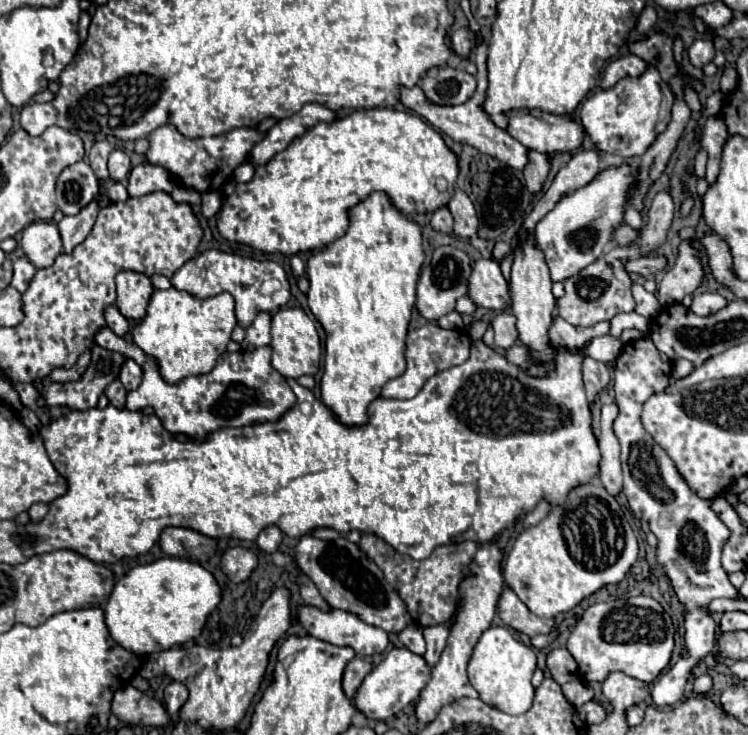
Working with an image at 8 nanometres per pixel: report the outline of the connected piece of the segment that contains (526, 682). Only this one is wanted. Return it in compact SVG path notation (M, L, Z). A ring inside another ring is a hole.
M504 626L488 628L474 646L474 654L468 662L468 678L474 690L480 694L480 700L512 716L530 710L530 704L534 700L534 686L530 680L534 670L536 654L532 652L532 648L514 640L512 632Z

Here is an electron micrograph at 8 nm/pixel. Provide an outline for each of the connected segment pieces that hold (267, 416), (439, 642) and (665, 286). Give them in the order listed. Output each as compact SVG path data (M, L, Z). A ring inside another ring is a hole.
M102 328L96 334L94 342L106 350L114 350L124 354L126 358L132 358L142 368L142 384L138 386L138 390L128 394L126 408L154 408L154 414L162 420L162 426L172 434L186 434L194 440L204 440L218 428L242 428L250 424L276 422L296 404L294 392L270 364L270 346L262 346L250 352L224 352L210 372L188 376L176 384L168 384L160 376L160 368L154 358L146 356L136 344L116 336L110 328Z
M454 616L446 622L446 624L436 624L430 628L424 628L424 640L426 640L426 662L430 666L434 666L440 660L440 654L446 646L448 634L450 634L450 624L454 624Z
M682 240L678 246L676 264L664 274L660 282L658 302L662 306L678 304L686 294L694 294L694 290L702 284L702 280L704 280L704 268L698 250L692 246L692 240Z

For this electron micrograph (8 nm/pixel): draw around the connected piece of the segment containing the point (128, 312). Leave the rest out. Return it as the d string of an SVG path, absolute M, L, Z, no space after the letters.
M120 272L116 276L116 292L116 308L128 320L140 322L146 316L146 306L154 292L150 278L140 272Z

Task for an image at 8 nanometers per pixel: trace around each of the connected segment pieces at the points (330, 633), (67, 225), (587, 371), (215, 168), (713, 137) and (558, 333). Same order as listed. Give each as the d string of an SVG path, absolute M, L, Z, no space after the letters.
M304 604L298 608L298 620L308 630L308 634L312 634L314 638L326 640L336 646L348 646L362 658L372 656L372 654L380 654L388 646L388 634L382 628L374 628L372 624L366 624L360 616L354 616L354 612L346 612L346 610L338 610L338 608L320 610L320 608Z
M94 198L90 204L86 204L86 208L82 208L78 214L74 216L64 216L60 222L58 222L58 230L60 230L60 236L62 236L62 242L64 242L64 252L72 252L72 248L76 244L80 244L92 230L94 222L96 222L96 216L100 212L100 206L98 206L98 200Z
M590 356L582 358L582 380L586 388L586 398L592 404L596 400L596 394L604 390L610 382L608 378L608 364L592 360Z
M166 124L156 128L148 140L150 148L146 152L146 160L152 166L164 168L172 180L182 188L192 188L196 192L208 192L208 190L220 190L228 180L232 180L234 170L248 160L250 148L262 140L264 132L258 128L236 128L230 130L228 136L212 136L212 138L198 138L188 140L184 138L174 126Z
M708 116L708 120L704 122L704 134L702 134L702 148L708 152L708 166L706 166L708 184L716 182L718 170L720 170L720 154L726 138L728 138L728 128L722 116Z
M560 316L552 318L550 330L548 330L548 338L552 342L554 348L566 348L566 350L576 350L580 346L584 346L586 340L596 338L596 336L604 336L610 332L610 322L598 322L590 328L580 328L580 326L572 326L566 320L562 320Z

